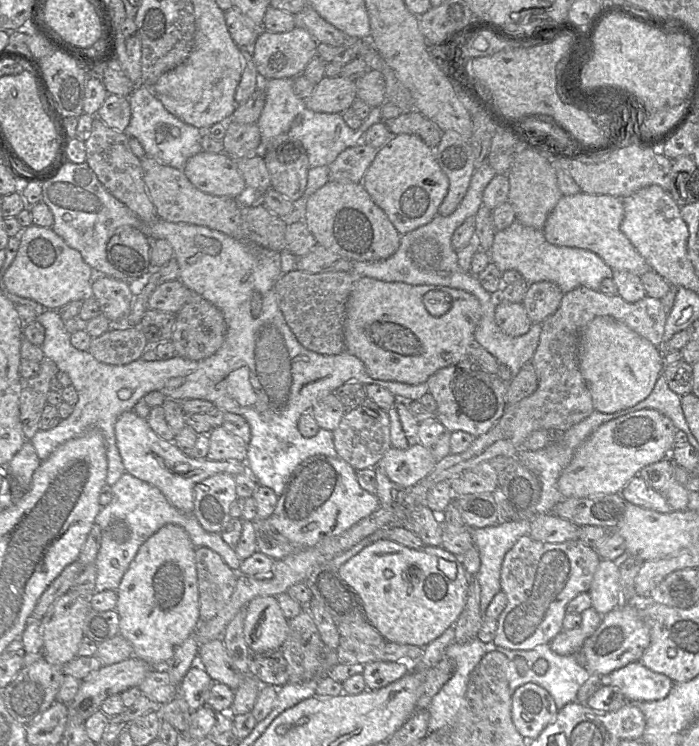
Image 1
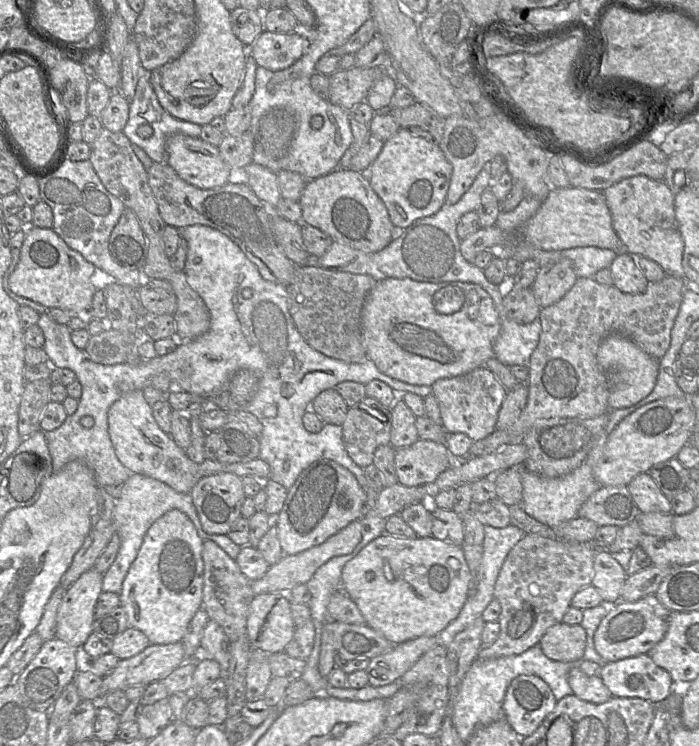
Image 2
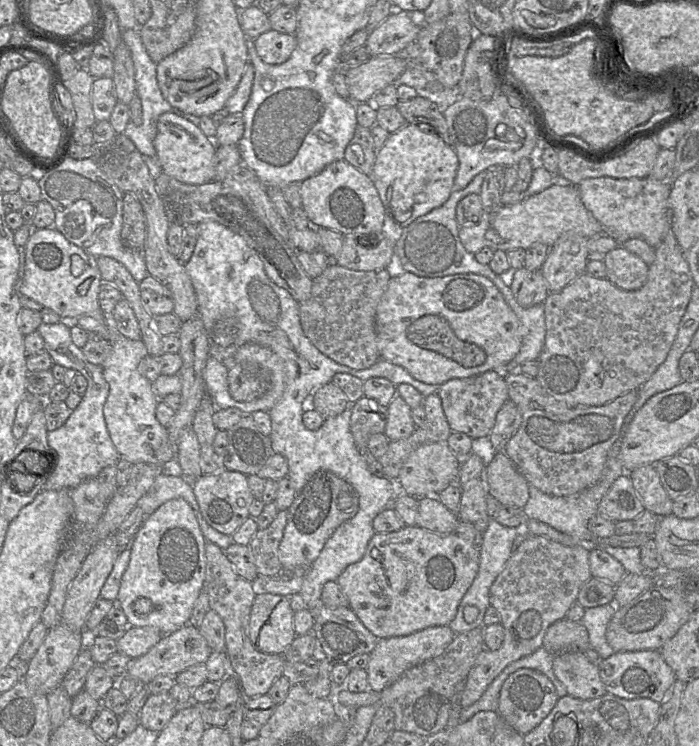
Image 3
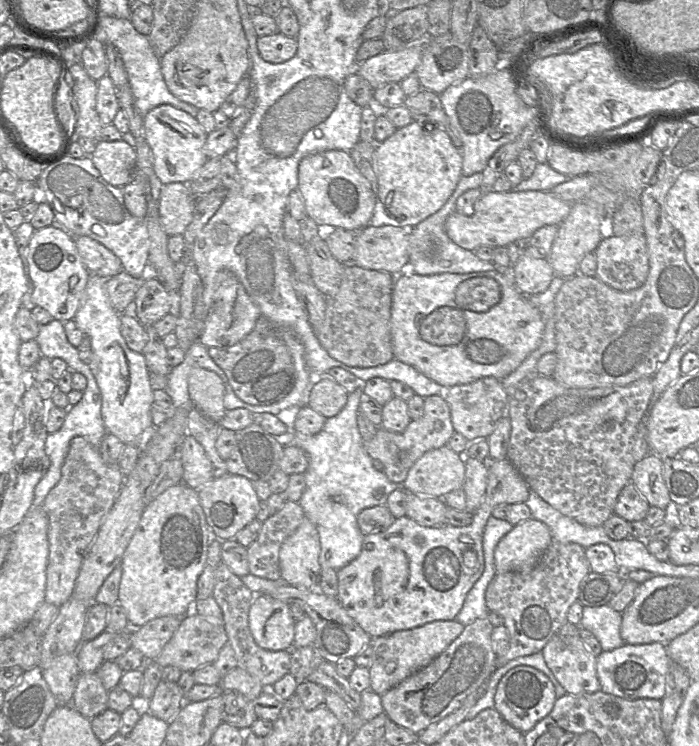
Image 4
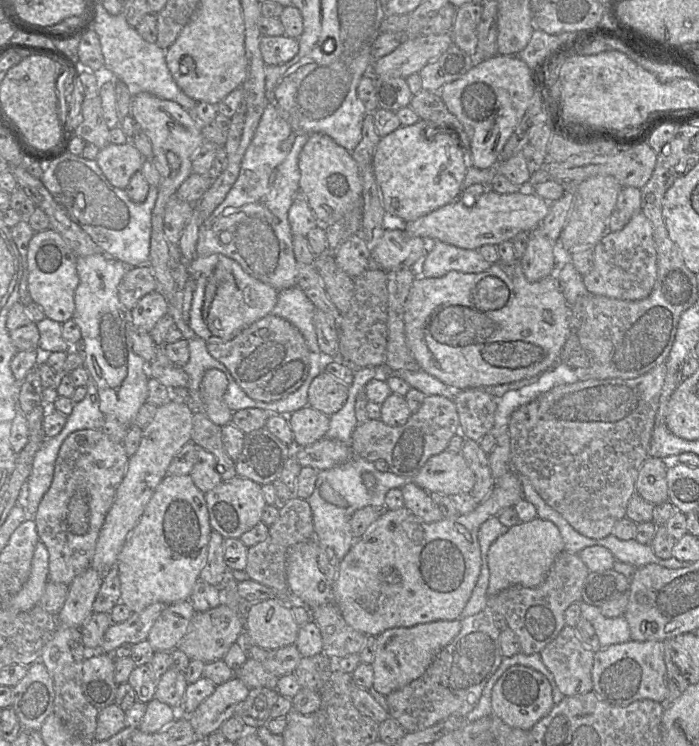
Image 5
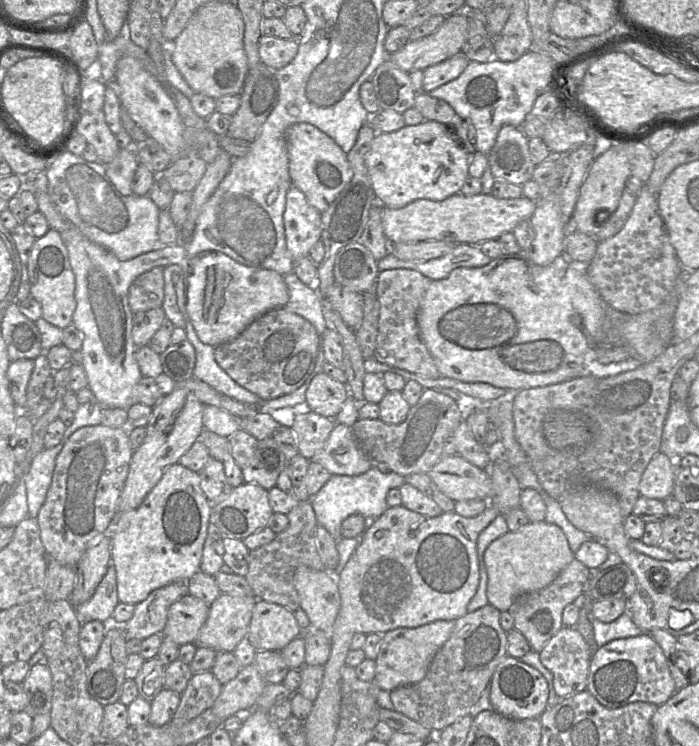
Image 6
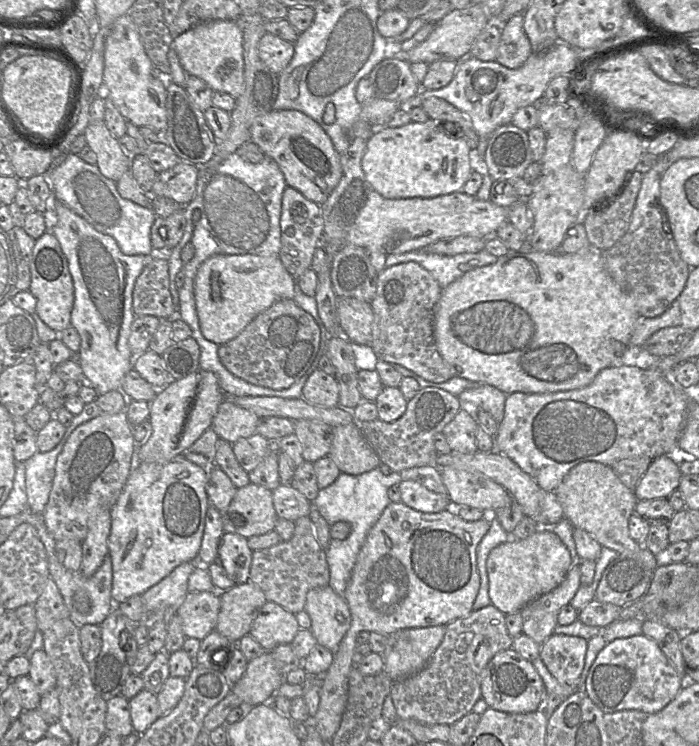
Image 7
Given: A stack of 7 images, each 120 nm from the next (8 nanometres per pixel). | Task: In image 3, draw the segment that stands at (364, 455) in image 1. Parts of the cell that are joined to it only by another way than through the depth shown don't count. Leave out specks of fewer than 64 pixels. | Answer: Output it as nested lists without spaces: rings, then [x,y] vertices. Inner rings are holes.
[[[363,396],[351,405],[350,429],[357,449],[368,456],[368,442],[372,435],[383,433],[388,420],[387,406]]]

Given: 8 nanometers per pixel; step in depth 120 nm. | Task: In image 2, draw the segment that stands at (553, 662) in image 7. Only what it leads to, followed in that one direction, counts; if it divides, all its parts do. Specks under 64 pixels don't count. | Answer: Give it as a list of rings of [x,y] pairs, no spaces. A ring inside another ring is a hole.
[[[577,665],[570,670],[568,682],[573,694],[583,701],[603,704],[613,697],[600,676],[588,676]]]

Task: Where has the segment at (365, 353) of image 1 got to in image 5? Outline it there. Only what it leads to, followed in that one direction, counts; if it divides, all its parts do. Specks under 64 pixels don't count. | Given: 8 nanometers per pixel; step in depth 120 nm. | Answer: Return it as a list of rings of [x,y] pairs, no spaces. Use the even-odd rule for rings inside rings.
[[[519,261],[513,263],[495,262],[488,270],[481,273],[450,271],[438,278],[416,277],[406,300],[404,324],[407,345],[420,368],[450,388],[463,390],[485,388],[539,377],[545,371],[553,368],[560,362],[562,349],[572,332],[572,310],[563,295],[560,283],[556,277],[548,276],[537,282],[528,282]]]

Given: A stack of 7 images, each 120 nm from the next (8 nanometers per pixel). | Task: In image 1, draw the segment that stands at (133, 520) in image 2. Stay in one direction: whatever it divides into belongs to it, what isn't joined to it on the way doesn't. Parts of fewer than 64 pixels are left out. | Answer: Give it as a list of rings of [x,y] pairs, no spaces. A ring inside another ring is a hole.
[[[127,472],[111,487],[113,495],[111,502],[103,507],[95,518],[95,523],[100,526],[102,533],[95,559],[97,569],[95,592],[116,591],[140,546],[167,524],[175,524],[185,529],[195,548],[207,547],[213,550],[231,569],[238,572],[241,560],[234,548],[224,542],[220,534],[206,532],[193,513],[183,513],[172,506],[157,487]]]

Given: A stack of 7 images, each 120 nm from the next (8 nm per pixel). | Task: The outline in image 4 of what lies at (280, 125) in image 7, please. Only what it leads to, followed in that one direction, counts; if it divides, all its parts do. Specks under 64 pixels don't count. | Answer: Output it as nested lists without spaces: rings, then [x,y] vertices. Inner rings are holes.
[[[326,150],[304,157],[298,167],[298,191],[307,216],[319,226],[343,228],[353,233],[368,226],[378,201],[371,183],[356,167],[350,153]]]

